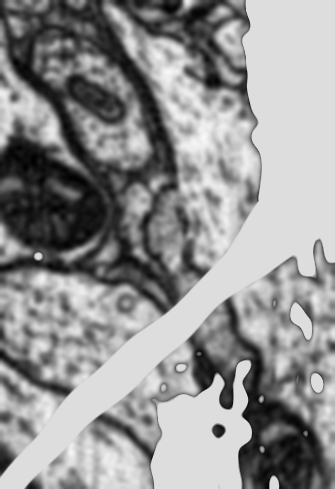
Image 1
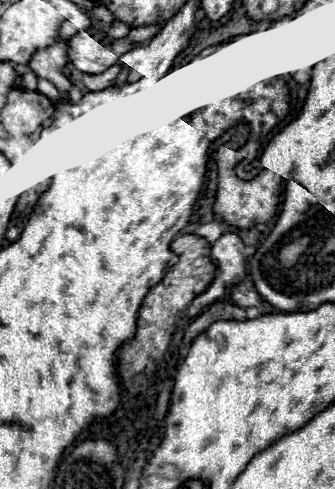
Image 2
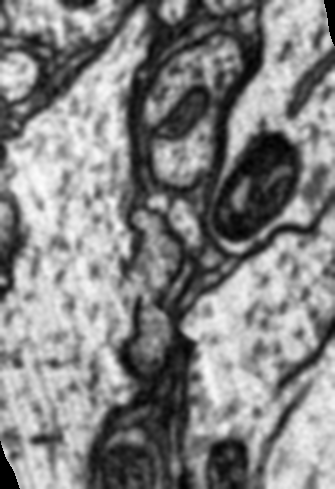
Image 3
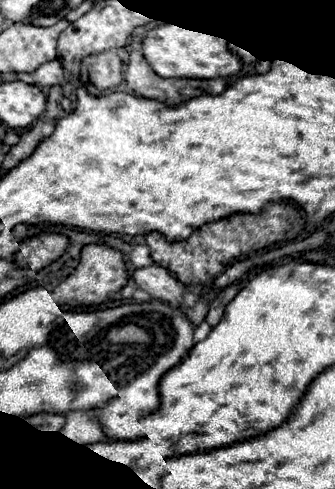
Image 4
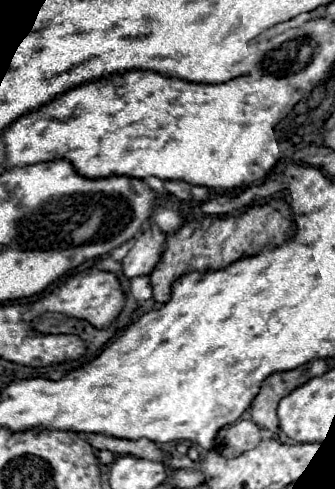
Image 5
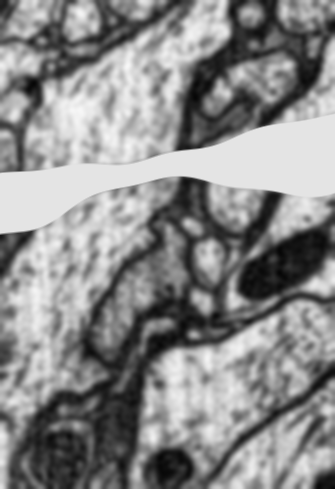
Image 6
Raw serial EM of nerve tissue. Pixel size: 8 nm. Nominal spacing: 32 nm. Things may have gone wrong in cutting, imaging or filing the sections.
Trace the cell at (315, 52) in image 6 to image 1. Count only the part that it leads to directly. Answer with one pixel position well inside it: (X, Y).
(17, 27)

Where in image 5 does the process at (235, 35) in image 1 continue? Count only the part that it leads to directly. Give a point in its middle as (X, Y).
(133, 478)

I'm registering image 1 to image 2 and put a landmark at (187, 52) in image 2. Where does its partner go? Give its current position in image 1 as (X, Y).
(105, 41)

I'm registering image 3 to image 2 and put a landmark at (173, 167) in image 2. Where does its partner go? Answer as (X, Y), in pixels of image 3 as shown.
(102, 138)

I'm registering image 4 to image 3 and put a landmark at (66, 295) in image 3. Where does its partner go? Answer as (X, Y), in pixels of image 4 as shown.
(220, 148)

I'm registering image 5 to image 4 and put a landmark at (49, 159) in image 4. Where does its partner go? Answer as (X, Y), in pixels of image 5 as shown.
(123, 420)

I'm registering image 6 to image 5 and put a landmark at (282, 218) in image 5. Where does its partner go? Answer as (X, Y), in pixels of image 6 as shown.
(104, 347)

